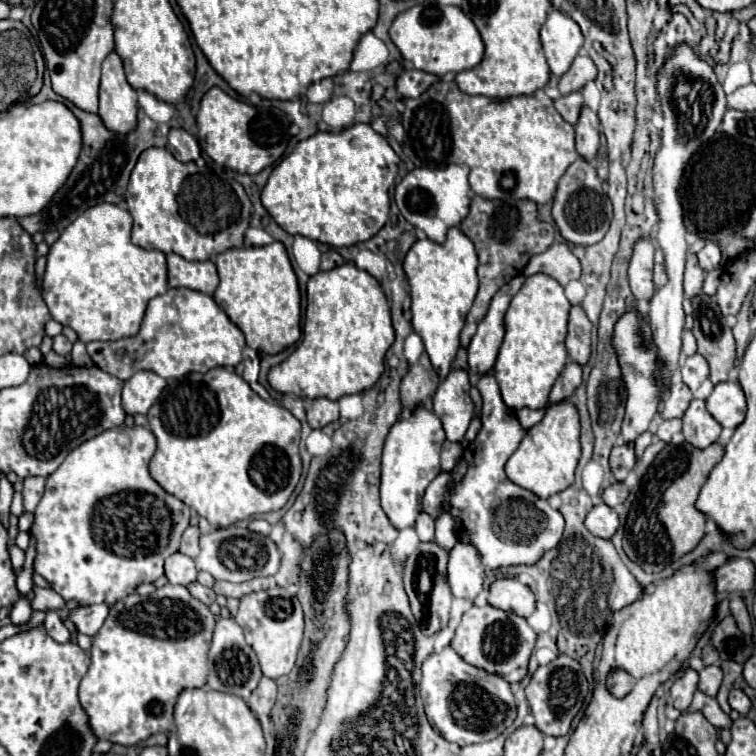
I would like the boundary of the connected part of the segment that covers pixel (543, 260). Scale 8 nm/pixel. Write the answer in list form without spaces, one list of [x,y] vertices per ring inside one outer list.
[[[553,243],[545,253],[535,255],[523,269],[525,277],[533,273],[545,273],[565,287],[571,279],[579,279],[581,263],[567,243]]]

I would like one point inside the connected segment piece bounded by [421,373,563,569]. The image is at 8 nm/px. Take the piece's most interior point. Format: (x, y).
(509, 525)

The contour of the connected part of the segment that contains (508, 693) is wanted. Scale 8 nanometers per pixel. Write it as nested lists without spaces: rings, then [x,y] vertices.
[[[451,647],[429,655],[423,661],[421,670],[421,697],[427,719],[431,727],[437,729],[447,741],[461,747],[491,741],[515,721],[517,705],[511,685],[501,675],[491,675],[465,663]]]

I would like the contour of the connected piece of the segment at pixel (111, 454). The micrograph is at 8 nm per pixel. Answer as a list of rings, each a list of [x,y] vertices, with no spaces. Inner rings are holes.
[[[115,427],[115,429],[107,429],[105,433],[85,441],[83,445],[79,445],[77,449],[73,449],[73,453],[69,453],[69,457],[65,457],[65,461],[59,465],[59,469],[55,473],[51,473],[47,477],[45,483],[45,493],[35,509],[35,523],[31,527],[31,535],[35,537],[35,571],[45,577],[51,585],[51,589],[55,589],[65,601],[77,601],[81,605],[93,605],[93,603],[105,603],[105,605],[113,605],[117,601],[121,601],[123,597],[131,595],[137,591],[139,585],[143,583],[155,583],[161,575],[163,575],[163,561],[165,561],[165,549],[169,545],[169,535],[173,529],[173,513],[167,505],[167,497],[169,493],[163,491],[163,487],[149,475],[149,461],[155,453],[155,437],[149,429],[145,427]]]

